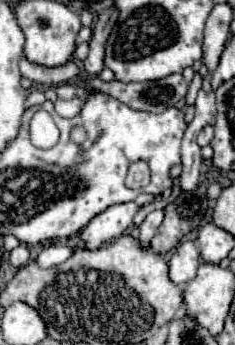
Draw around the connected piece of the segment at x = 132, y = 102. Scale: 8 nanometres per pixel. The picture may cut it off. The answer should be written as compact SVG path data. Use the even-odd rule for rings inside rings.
M170 74L168 78L154 82L104 82L96 76L88 80L88 86L114 96L132 110L144 110L152 114L160 114L166 108L176 106L188 90L188 84L182 78L182 74Z

